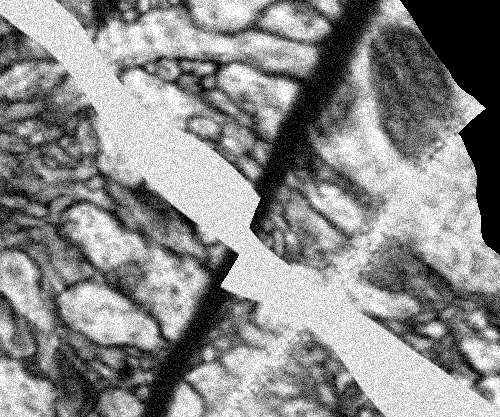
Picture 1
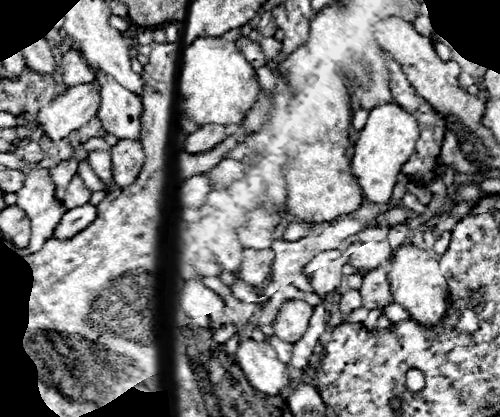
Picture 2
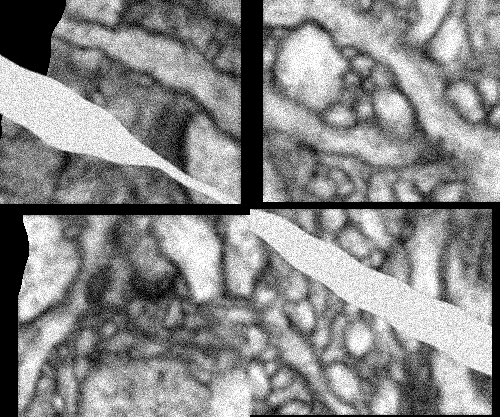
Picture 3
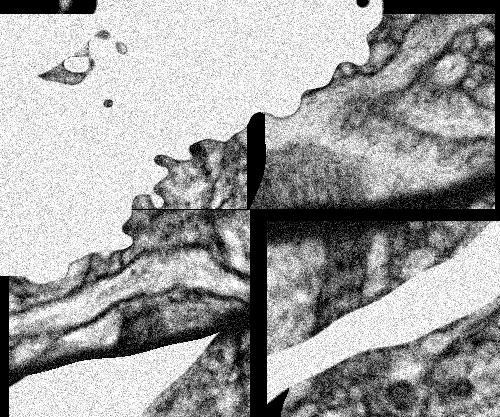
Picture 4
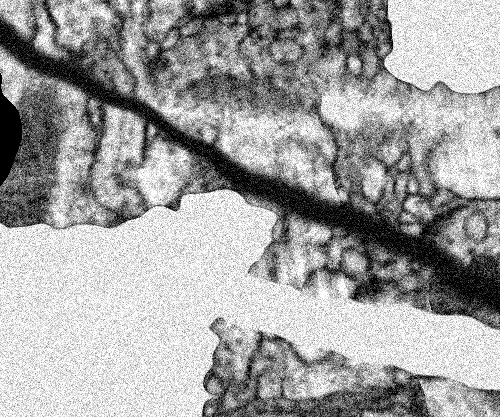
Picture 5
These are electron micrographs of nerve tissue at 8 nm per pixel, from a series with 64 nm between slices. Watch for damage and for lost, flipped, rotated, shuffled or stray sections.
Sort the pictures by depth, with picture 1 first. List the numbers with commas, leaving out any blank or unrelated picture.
1, 2, 3, 4, 5

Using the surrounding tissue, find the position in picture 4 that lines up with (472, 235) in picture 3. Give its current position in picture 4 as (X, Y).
(338, 175)

